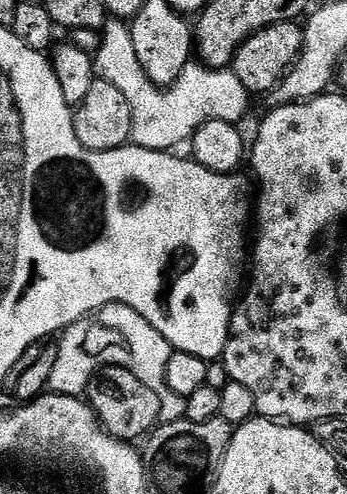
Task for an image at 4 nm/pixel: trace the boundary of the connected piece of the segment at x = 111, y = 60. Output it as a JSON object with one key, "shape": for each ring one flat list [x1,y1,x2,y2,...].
{"shape":[[122,20,107,21,92,57,95,75,114,85,128,99,128,108,132,108,130,137,133,145,140,148,170,152,175,149,173,146,185,147,208,120,241,123,252,102,252,96,230,68,211,70,209,66,191,64,180,72,177,82,165,88,148,80,144,68,140,68,140,59,136,57,130,27]]}

